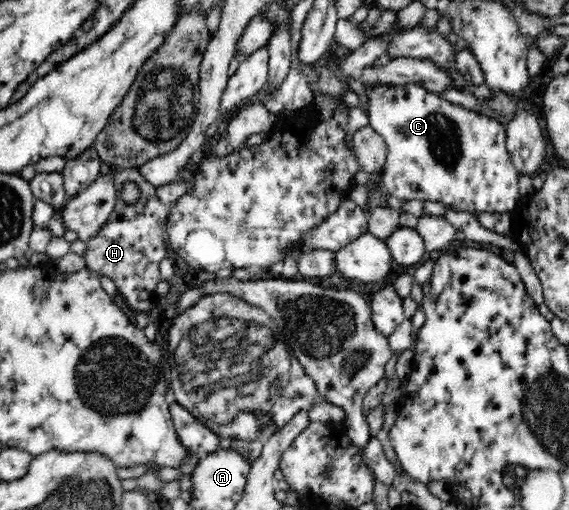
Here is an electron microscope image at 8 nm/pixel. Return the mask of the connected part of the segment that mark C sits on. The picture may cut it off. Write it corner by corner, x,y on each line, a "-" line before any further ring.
366,83
360,89
364,93
364,99
368,99
368,109
370,126
374,128
378,134
382,135
382,138
388,145
388,154
386,162
381,169
381,179
385,186
385,191
396,198
401,198
404,201
408,200
423,200
423,201
438,201
448,205
451,209
456,212
502,212
510,213
516,208
517,202
522,197
520,190
518,189
517,176
519,172
517,168
512,164
510,155
508,154
506,143
505,143
505,126
496,121
494,117
485,115
480,111
470,110
464,106
458,104
451,104
449,101
442,100
436,93
430,93
426,91
421,85
418,84
393,84
388,83

